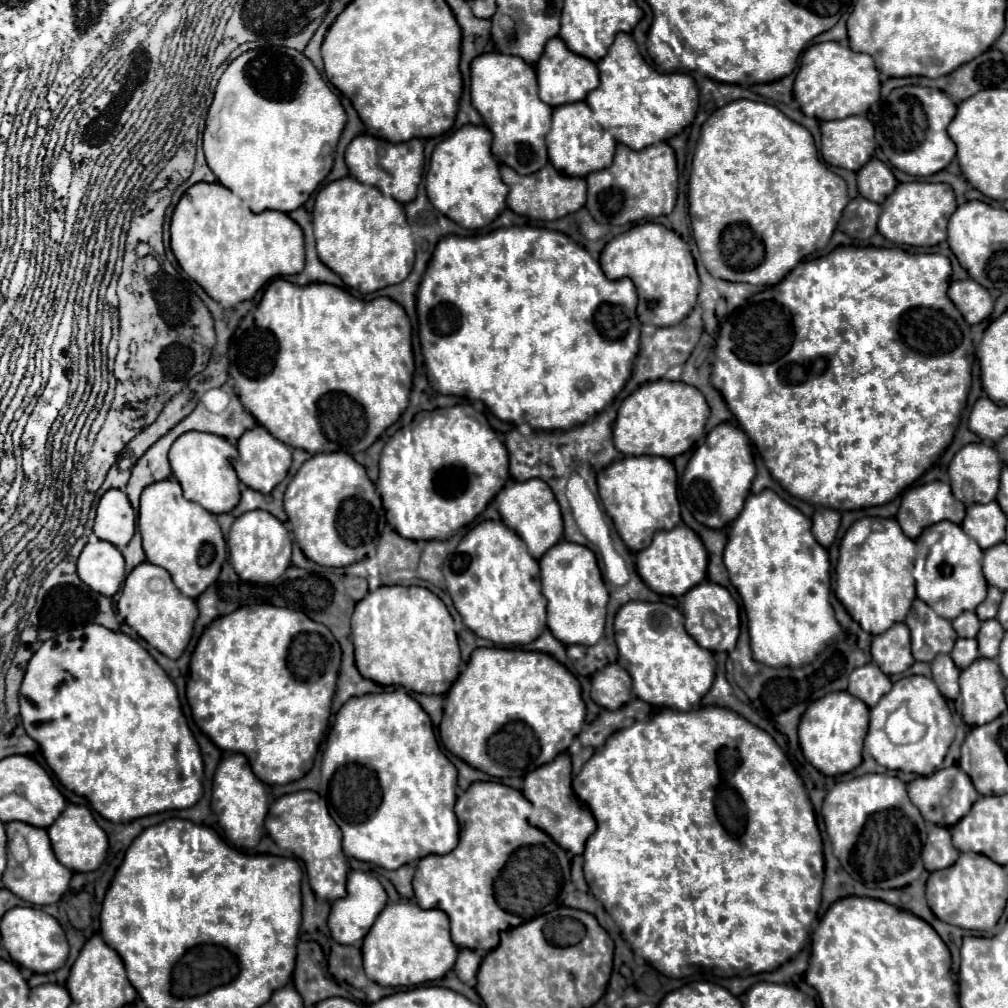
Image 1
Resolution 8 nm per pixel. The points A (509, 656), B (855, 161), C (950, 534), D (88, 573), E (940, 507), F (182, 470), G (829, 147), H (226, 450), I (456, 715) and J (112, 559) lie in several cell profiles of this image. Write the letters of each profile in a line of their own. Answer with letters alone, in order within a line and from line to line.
A I
B G
C
D J
E
F H

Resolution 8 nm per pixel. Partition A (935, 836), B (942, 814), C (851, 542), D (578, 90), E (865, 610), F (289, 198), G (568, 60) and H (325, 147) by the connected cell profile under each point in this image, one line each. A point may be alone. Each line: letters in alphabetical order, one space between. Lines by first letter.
A
B
C E
D G
F H

